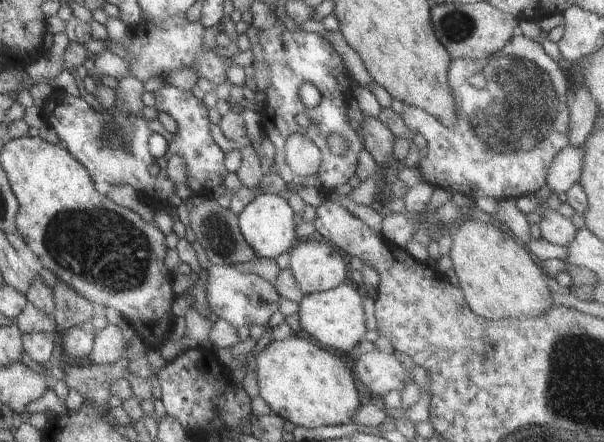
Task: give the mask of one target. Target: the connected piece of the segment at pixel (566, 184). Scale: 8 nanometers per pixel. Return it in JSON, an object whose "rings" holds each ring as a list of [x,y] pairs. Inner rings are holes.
{"rings":[[[567,145],[562,148],[547,167],[546,185],[556,194],[565,192],[578,180],[583,156],[581,145],[579,147]]]}

